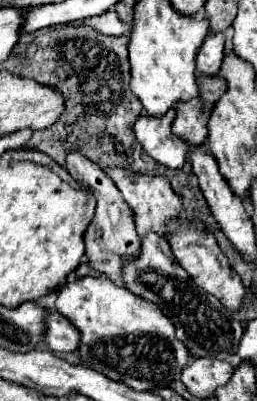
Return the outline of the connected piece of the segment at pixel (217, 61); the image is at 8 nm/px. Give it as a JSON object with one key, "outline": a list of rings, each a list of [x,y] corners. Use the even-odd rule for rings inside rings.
{"outline":[[[224,33],[206,37],[206,41],[200,47],[198,57],[196,57],[196,67],[202,75],[218,75],[220,73],[222,59],[226,55],[224,45],[226,45],[226,35]]]}

